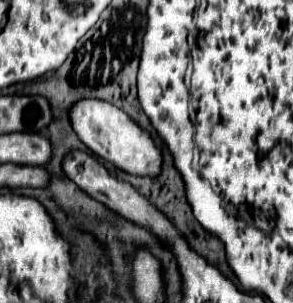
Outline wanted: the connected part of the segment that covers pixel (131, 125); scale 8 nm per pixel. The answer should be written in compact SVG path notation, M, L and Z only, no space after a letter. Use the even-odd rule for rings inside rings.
M80 99L68 109L68 119L78 139L98 157L114 163L116 167L132 175L154 177L160 173L160 149L156 149L150 135L140 125L136 125L122 109L114 107L112 103L102 99Z

